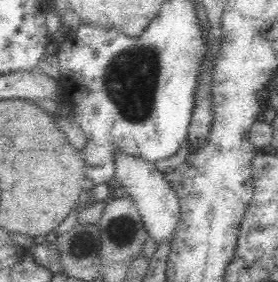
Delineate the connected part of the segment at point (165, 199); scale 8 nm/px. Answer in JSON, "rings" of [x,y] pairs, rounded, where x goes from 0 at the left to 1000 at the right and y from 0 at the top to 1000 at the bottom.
{"rings":[[[439,535],[414,539],[414,628],[432,642],[435,684],[471,699],[507,759],[522,812],[565,865],[619,851],[626,816],[647,780],[651,738],[633,677],[597,642],[583,610],[572,610],[554,574],[457,550]]]}

